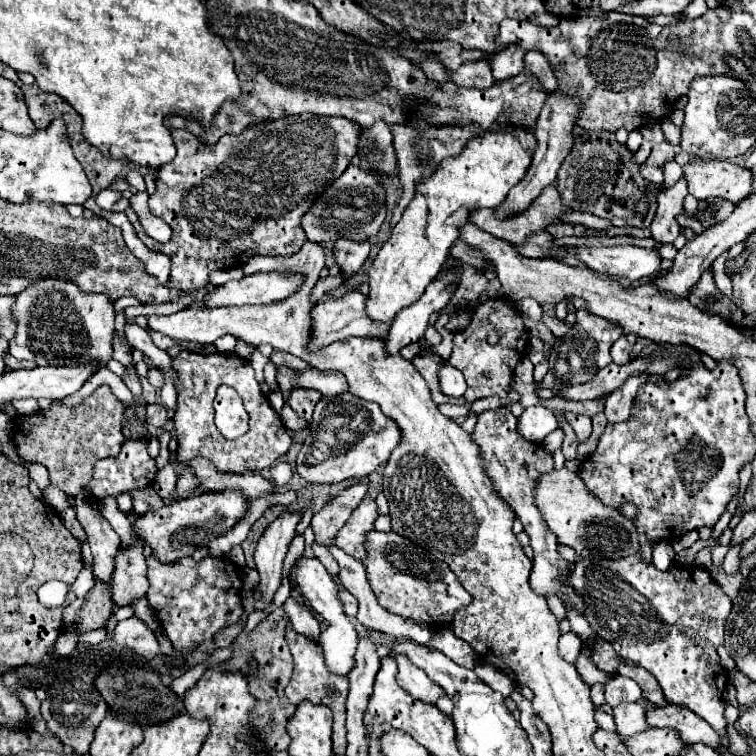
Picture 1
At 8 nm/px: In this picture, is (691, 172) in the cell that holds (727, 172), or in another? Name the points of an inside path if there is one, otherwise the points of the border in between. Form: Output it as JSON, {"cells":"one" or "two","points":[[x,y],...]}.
{"cells":"one","points":[[716,173]]}

